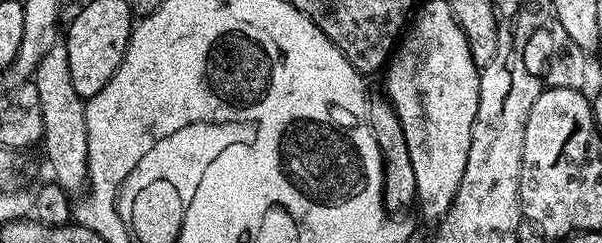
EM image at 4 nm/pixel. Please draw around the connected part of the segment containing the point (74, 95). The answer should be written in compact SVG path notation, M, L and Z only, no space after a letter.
M56 41L41 57L33 81L37 85L37 94L41 100L43 118L43 138L41 148L47 154L47 163L51 166L50 178L69 193L82 192L88 186L87 157L89 143L85 129L85 100L73 89L73 77L69 77L69 53L67 44Z

